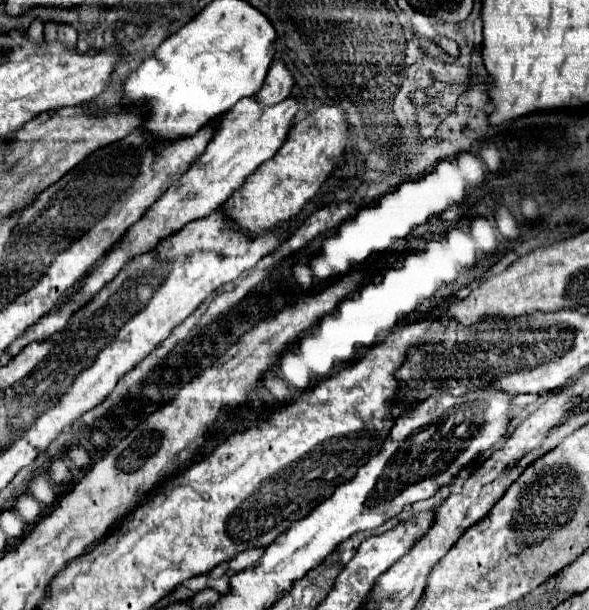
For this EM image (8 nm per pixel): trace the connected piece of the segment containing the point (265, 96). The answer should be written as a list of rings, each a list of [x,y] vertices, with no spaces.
[[[272,62],[266,82],[262,86],[262,90],[256,94],[260,106],[274,106],[282,100],[286,100],[290,96],[294,88],[294,78],[288,72],[288,68],[282,62]]]

